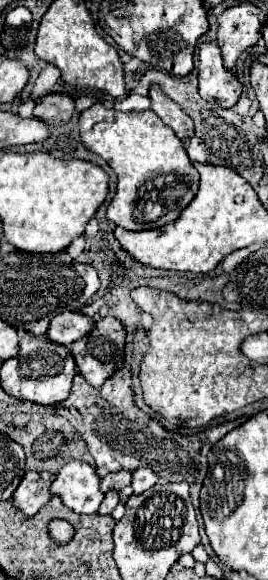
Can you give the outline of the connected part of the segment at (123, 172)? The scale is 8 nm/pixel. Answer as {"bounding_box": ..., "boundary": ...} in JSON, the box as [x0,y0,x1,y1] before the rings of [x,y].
{"bounding_box":[79,103,199,231],"boundary":[[[101,103],[79,115],[83,145],[97,153],[117,175],[117,191],[107,207],[107,219],[127,231],[157,229],[175,221],[197,195],[199,173],[191,165],[181,139],[163,125],[155,111],[121,113]]]}

